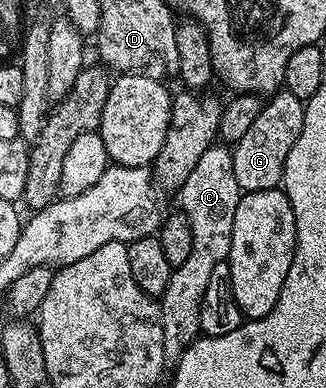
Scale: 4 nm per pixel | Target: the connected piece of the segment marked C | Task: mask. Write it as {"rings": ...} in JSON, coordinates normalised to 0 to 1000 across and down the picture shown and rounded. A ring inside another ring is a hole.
{"rings":[[[690,371],[641,376],[610,423],[586,433],[586,454],[561,464],[549,541],[586,567],[586,660],[574,660],[567,678],[534,686],[512,742],[488,763],[509,925],[552,923],[617,861],[610,804],[623,753],[635,753],[635,722],[647,722],[660,680],[693,673],[709,649],[709,588],[721,588],[721,536],[733,536],[742,497],[721,464],[712,384]]]}

